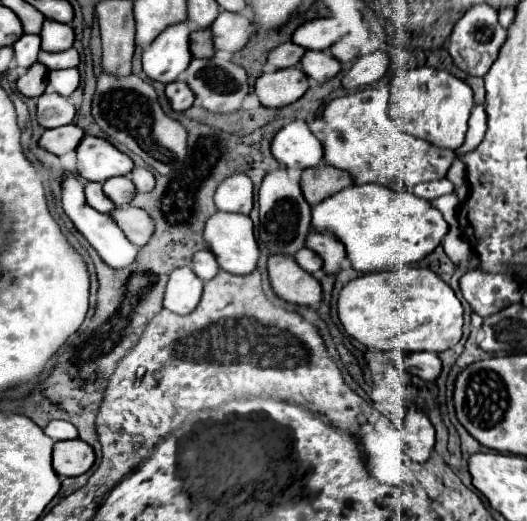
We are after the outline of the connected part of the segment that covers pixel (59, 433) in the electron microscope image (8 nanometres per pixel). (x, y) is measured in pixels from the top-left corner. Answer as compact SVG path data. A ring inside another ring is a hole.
M50 421L44 427L44 433L52 441L66 441L66 439L76 439L78 437L78 431L68 421Z

